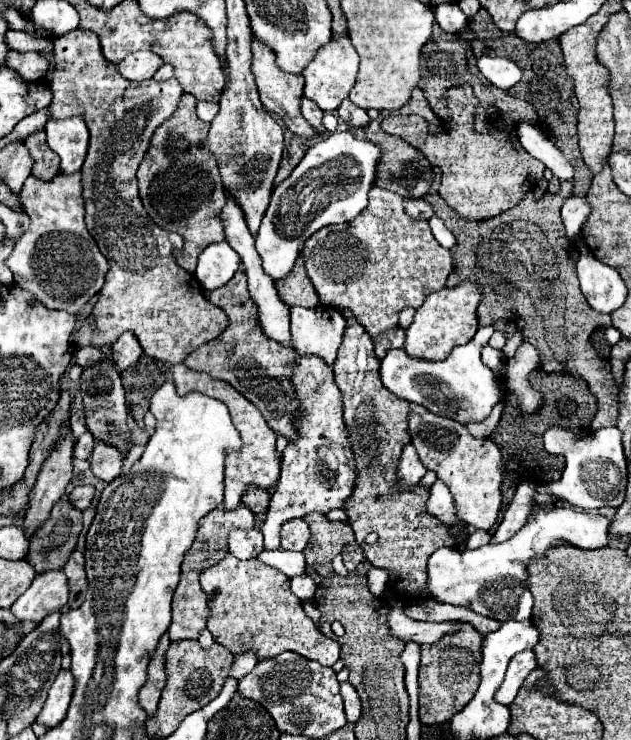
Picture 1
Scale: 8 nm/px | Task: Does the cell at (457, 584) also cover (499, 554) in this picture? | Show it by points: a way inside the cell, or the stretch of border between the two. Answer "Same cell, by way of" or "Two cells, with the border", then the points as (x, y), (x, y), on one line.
Same cell, by way of (477, 575)

